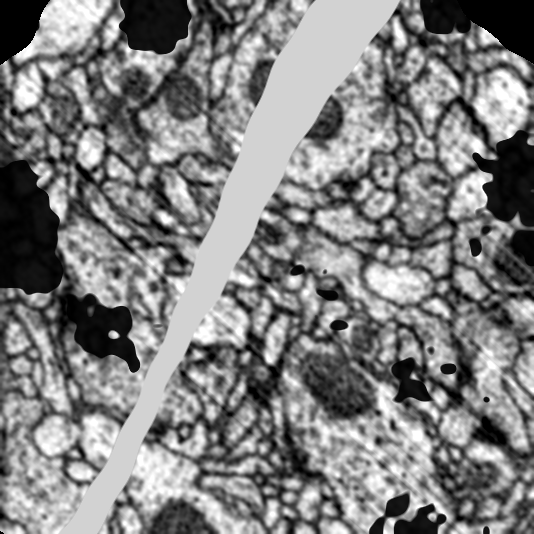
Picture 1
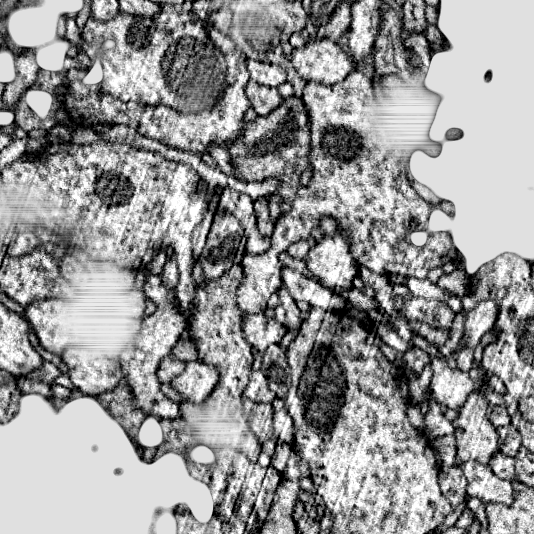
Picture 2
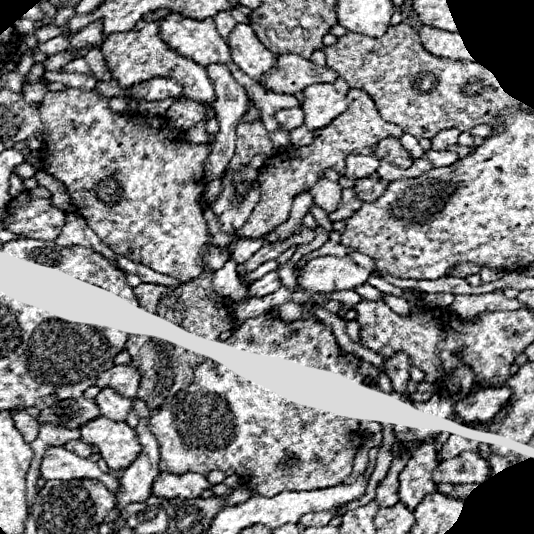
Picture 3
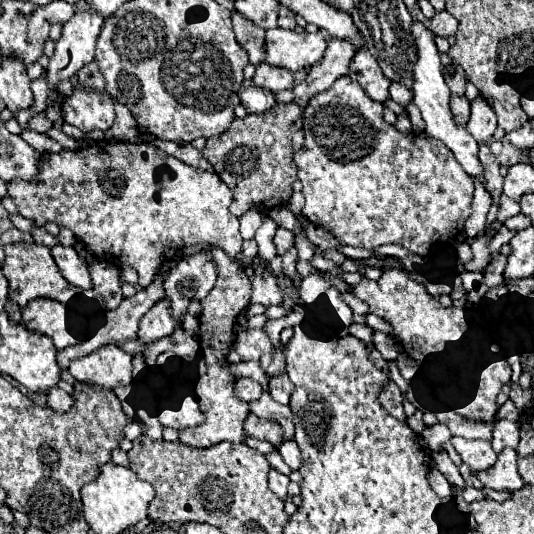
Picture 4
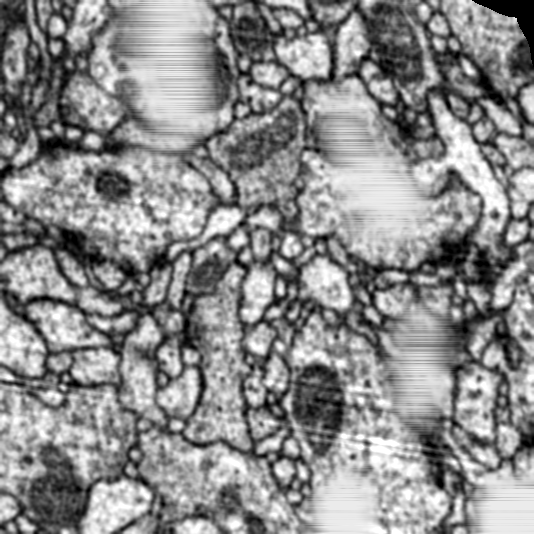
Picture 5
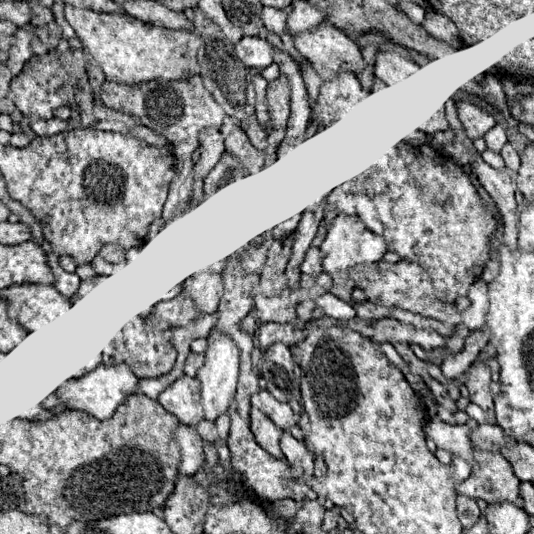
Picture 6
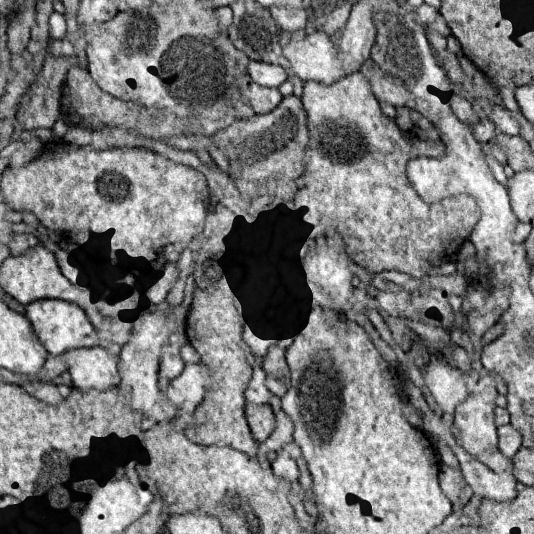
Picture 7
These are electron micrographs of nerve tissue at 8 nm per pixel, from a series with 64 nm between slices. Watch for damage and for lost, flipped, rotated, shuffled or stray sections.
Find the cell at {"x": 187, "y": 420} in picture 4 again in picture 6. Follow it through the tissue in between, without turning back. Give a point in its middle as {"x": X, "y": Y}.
{"x": 221, "y": 367}

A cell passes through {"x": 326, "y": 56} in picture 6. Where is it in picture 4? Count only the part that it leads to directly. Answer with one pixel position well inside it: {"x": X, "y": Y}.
{"x": 295, "y": 52}

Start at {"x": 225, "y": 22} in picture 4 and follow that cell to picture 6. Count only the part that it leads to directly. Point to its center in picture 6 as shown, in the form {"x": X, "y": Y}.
{"x": 128, "y": 52}

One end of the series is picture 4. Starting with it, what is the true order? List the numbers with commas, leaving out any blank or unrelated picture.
4, 3, 5, 7, 2, 1, 6

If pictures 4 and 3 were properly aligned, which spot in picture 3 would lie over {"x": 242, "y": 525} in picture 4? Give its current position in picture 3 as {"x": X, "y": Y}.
{"x": 460, "y": 80}

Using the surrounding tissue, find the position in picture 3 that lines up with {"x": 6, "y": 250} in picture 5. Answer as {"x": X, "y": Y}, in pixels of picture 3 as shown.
{"x": 102, "y": 50}

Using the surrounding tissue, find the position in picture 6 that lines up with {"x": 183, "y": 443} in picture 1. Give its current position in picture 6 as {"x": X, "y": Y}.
{"x": 473, "y": 306}

